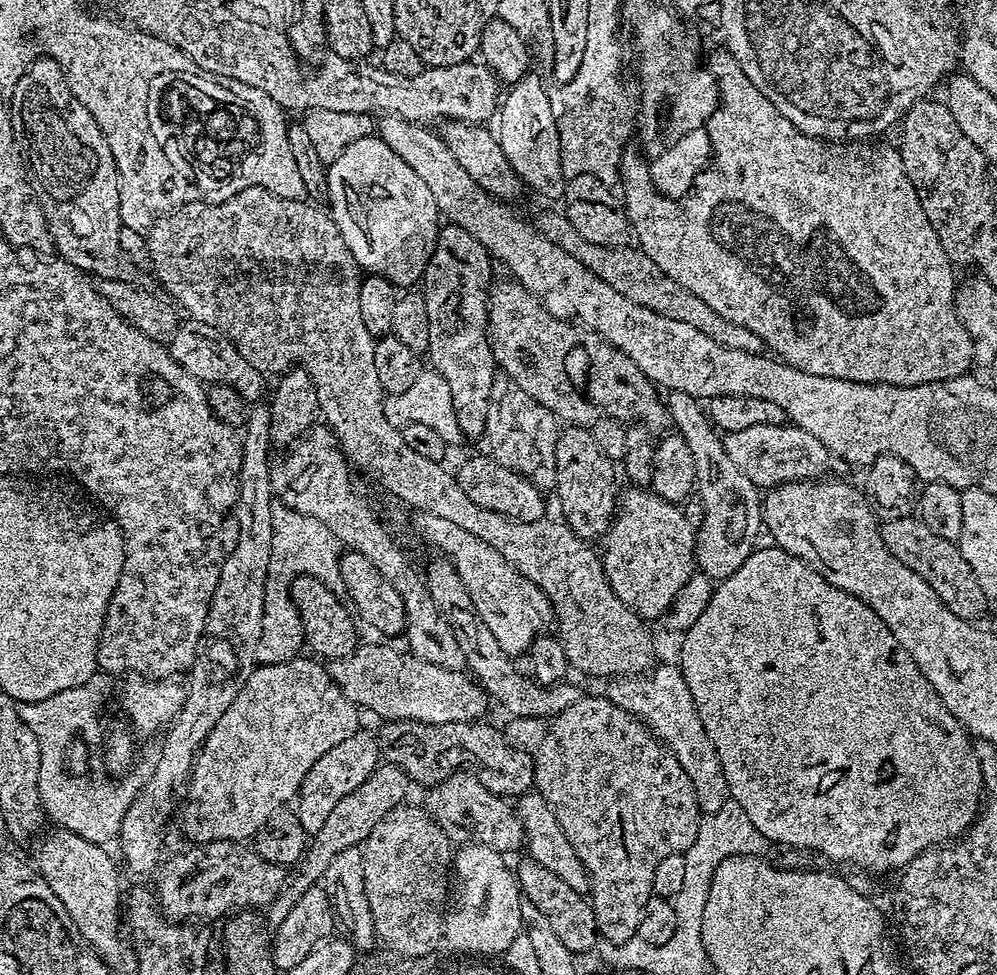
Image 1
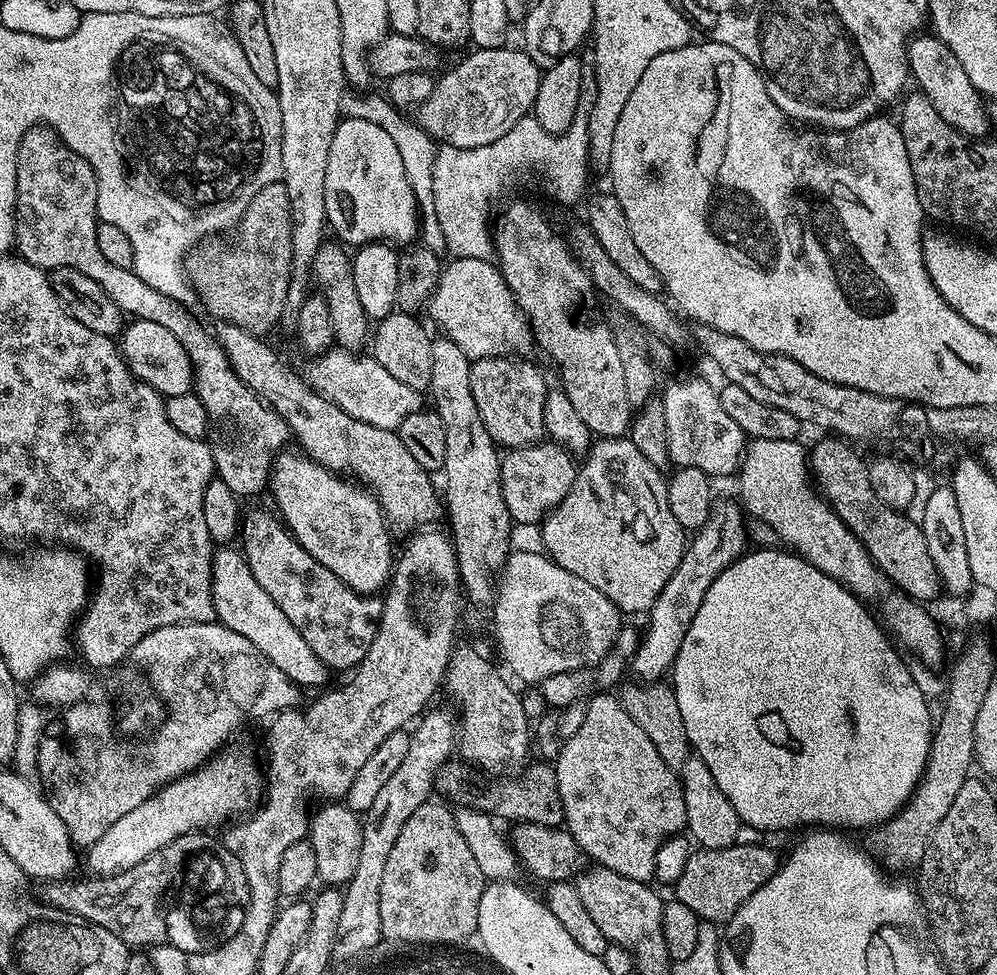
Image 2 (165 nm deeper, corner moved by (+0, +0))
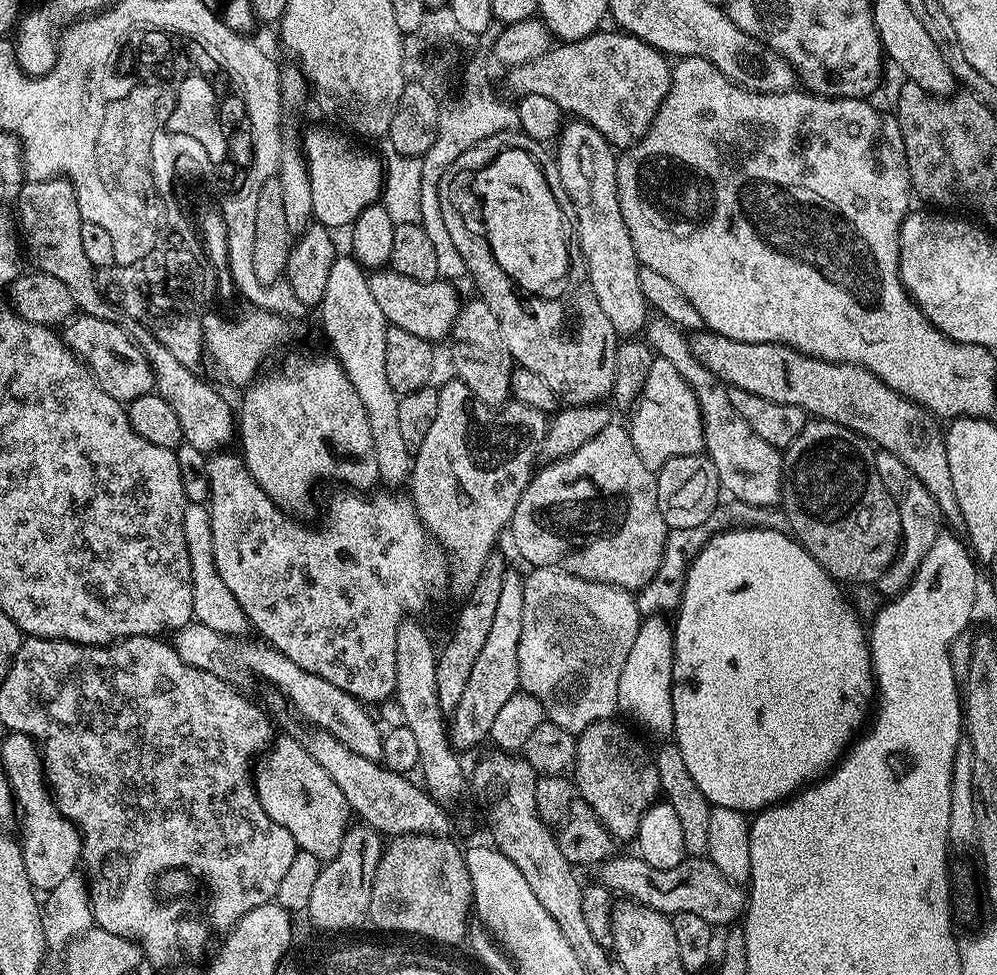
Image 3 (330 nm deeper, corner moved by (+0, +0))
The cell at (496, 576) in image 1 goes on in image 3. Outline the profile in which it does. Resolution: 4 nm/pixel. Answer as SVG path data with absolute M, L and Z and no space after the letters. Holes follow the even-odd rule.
M532 568L524 581L522 638L518 642L520 688L544 707L544 715L563 730L585 732L594 722L610 720L618 712L618 678L626 666L626 654L638 638L642 615L637 597L627 588L583 580L559 568Z

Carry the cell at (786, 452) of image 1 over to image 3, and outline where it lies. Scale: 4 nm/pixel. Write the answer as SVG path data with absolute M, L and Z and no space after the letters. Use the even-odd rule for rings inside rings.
M659 358L653 359L650 374L646 377L646 386L642 386L635 404L631 405L632 421L626 427L634 442L634 450L638 450L638 458L646 462L646 466L658 470L670 458L678 458L682 454L701 454L704 452L704 427L702 414L690 386L670 366L670 362Z

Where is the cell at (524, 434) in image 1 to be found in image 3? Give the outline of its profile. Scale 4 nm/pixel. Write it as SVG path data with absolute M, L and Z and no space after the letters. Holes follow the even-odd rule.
M479 298L465 299L461 303L460 313L456 315L455 336L456 345L452 348L455 375L482 403L493 406L505 403L512 390L514 361L504 345L498 318L494 318L494 310Z

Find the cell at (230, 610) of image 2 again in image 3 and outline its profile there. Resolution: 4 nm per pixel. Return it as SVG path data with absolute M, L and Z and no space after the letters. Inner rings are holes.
M189 503L184 509L184 517L182 518L182 534L186 536L186 554L190 560L190 578L192 579L192 614L195 623L202 626L210 626L210 630L214 630L223 636L235 636L244 638L249 635L250 625L246 614L242 610L242 606L238 606L238 602L230 590L226 590L226 584L222 582L222 578L218 578L218 570L214 566L214 544L210 538L210 513L204 504Z

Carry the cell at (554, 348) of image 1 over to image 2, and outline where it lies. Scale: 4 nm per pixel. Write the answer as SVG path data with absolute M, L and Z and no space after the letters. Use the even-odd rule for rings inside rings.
M455 257L449 261L426 305L441 333L473 362L483 356L527 357L534 348L534 329L516 305L499 267L491 259Z

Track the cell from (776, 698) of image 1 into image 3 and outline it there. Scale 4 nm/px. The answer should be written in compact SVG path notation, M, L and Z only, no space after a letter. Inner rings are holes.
M731 527L712 536L705 542L704 548L692 557L685 574L684 593L674 616L674 743L682 752L682 762L686 762L690 778L694 778L698 789L702 790L712 806L755 814L771 808L781 800L787 800L809 782L819 781L843 757L858 730L865 727L874 700L872 654L868 650L865 625L864 628L860 625L860 620L856 617L857 609L852 600L848 601L844 597L843 590L845 591L795 538L787 531L778 529Z

